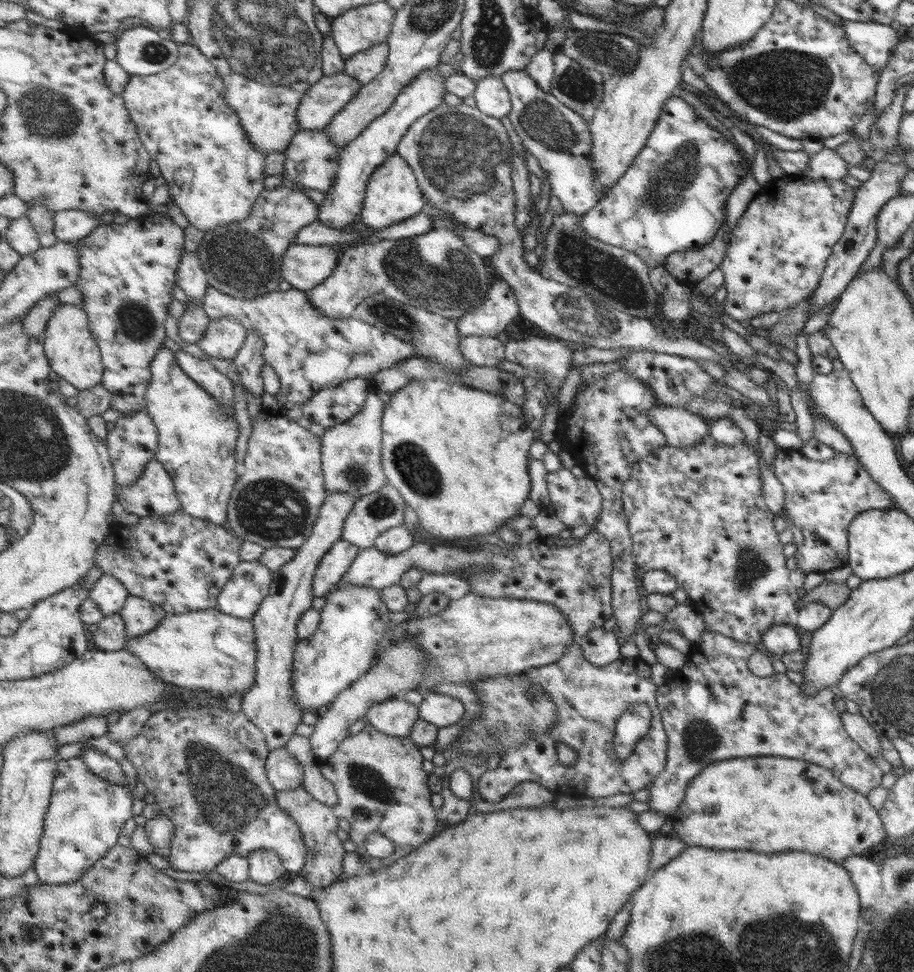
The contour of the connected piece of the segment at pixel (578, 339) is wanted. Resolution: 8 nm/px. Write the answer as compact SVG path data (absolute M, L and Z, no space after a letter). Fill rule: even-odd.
M443 103L442 106L428 112L416 120L407 131L398 145L398 155L402 156L407 164L414 169L419 186L427 198L427 203L450 214L455 222L467 225L473 230L480 230L488 235L493 235L501 241L498 253L491 256L492 268L497 279L507 282L515 291L517 302L520 306L520 316L535 324L548 336L562 340L573 341L579 348L636 348L641 351L661 352L685 356L693 360L707 360L721 365L725 363L716 346L709 343L696 341L688 333L680 339L669 336L667 331L658 330L651 324L651 319L639 318L627 314L618 308L611 307L606 302L589 296L579 288L561 284L552 279L543 277L538 270L532 268L524 259L523 235L516 223L516 190L512 179L510 163L513 148L509 134L499 118L481 112L477 106L467 106L461 103L455 107Z

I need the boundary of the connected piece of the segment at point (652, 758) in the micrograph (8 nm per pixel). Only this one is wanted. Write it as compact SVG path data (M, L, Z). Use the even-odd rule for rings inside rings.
M577 640L568 646L566 654L558 662L527 670L525 675L530 681L543 688L558 704L558 722L552 732L534 734L536 738L526 740L519 748L512 748L500 759L496 769L489 769L480 780L477 794L489 802L501 802L520 782L536 782L554 793L562 793L577 799L581 797L601 798L618 794L629 794L650 786L665 768L667 768L668 734L662 712L659 708L661 685L655 684L651 676L651 665L639 655L635 658L622 657L607 666L595 666L586 659ZM645 703L651 707L651 730L639 740L633 754L621 761L615 752L614 738L620 717L634 704Z

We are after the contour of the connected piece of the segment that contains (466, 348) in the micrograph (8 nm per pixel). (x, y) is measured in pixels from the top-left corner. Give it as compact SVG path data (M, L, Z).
M492 336L463 337L460 351L470 364L482 367L499 366L501 360L506 360L506 344Z

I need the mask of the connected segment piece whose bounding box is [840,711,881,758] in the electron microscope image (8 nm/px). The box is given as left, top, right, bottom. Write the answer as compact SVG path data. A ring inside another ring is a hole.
M847 711L840 712L840 721L842 722L845 732L863 749L863 752L871 757L879 756L880 737L869 723L860 714L851 714Z

